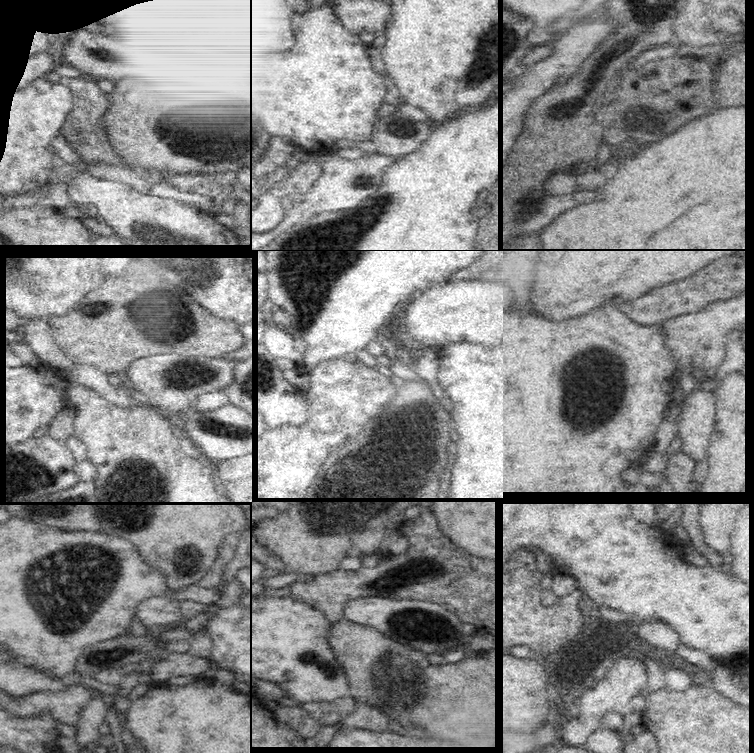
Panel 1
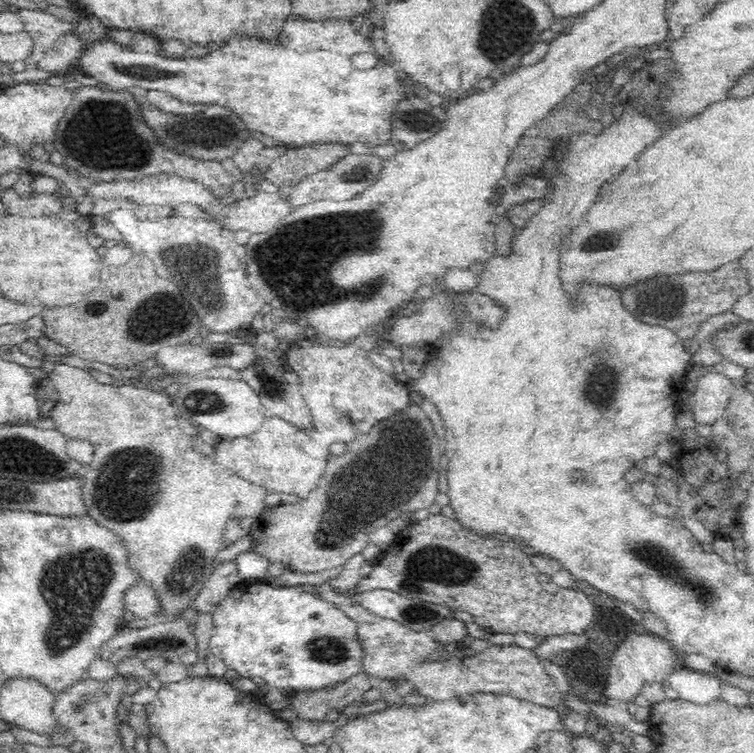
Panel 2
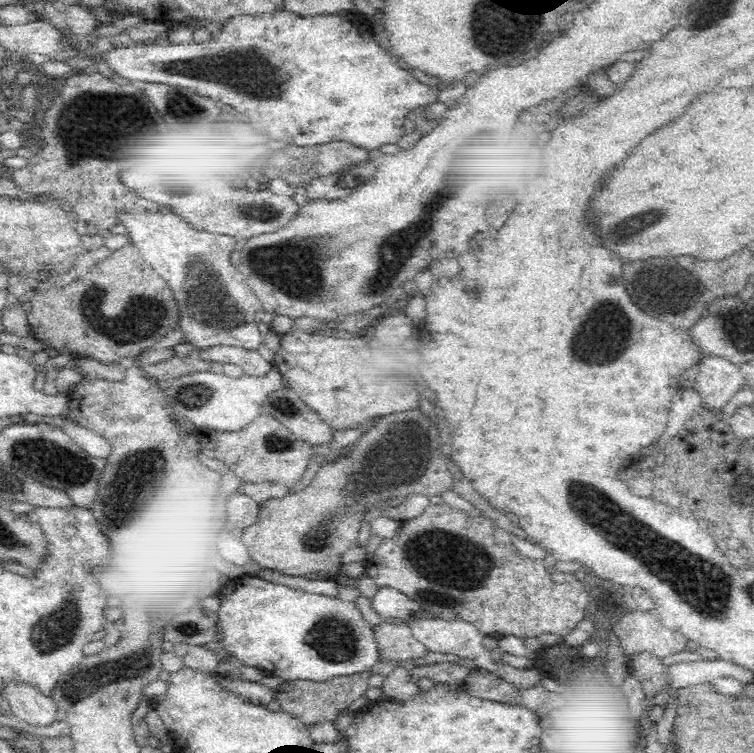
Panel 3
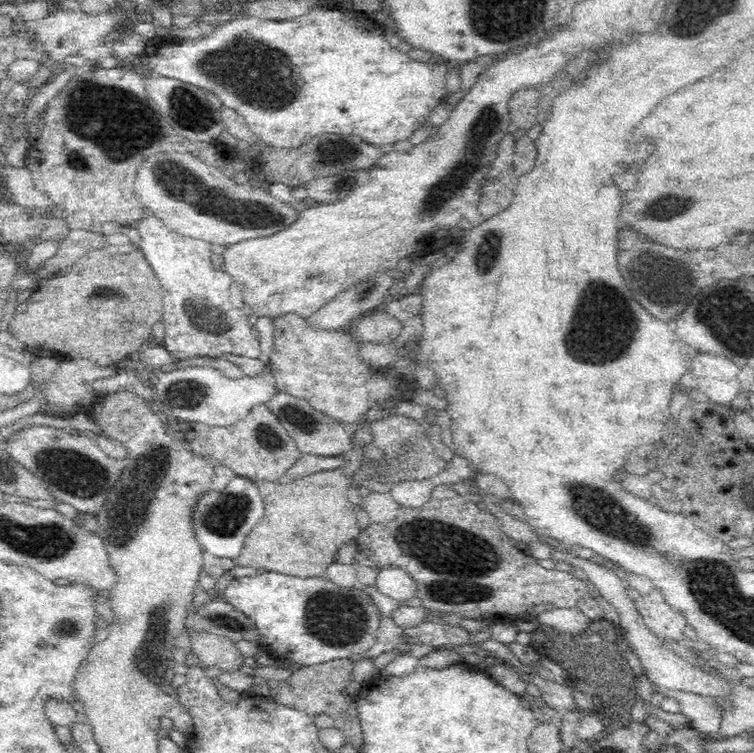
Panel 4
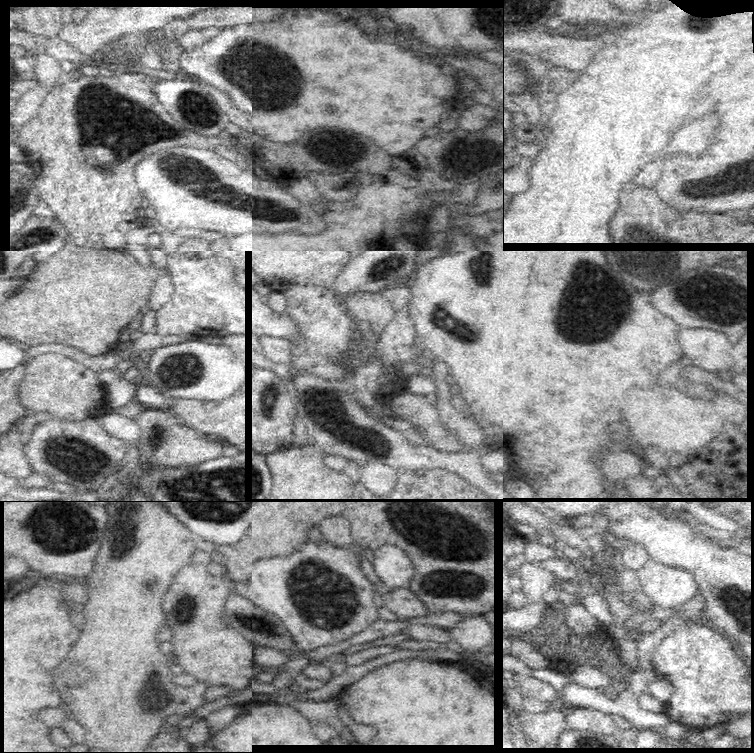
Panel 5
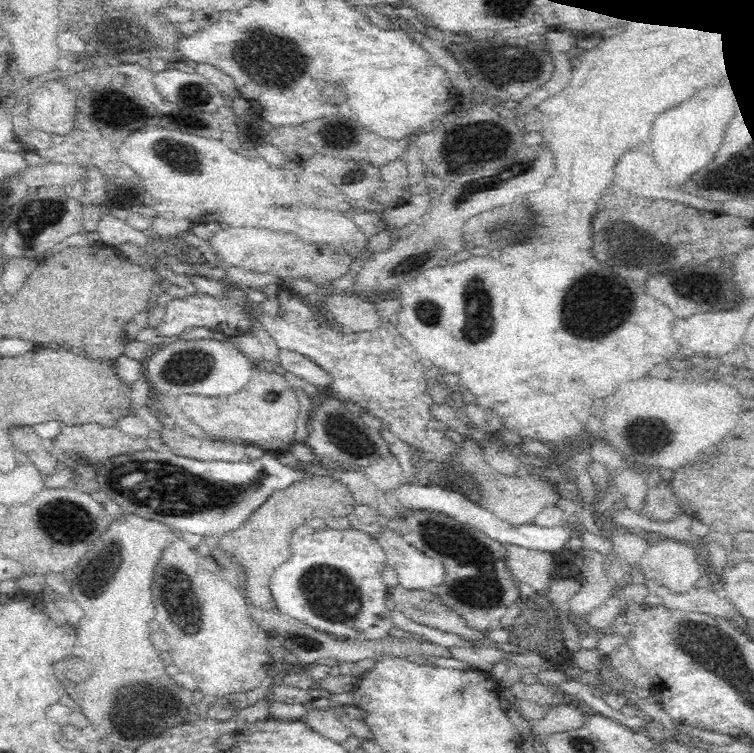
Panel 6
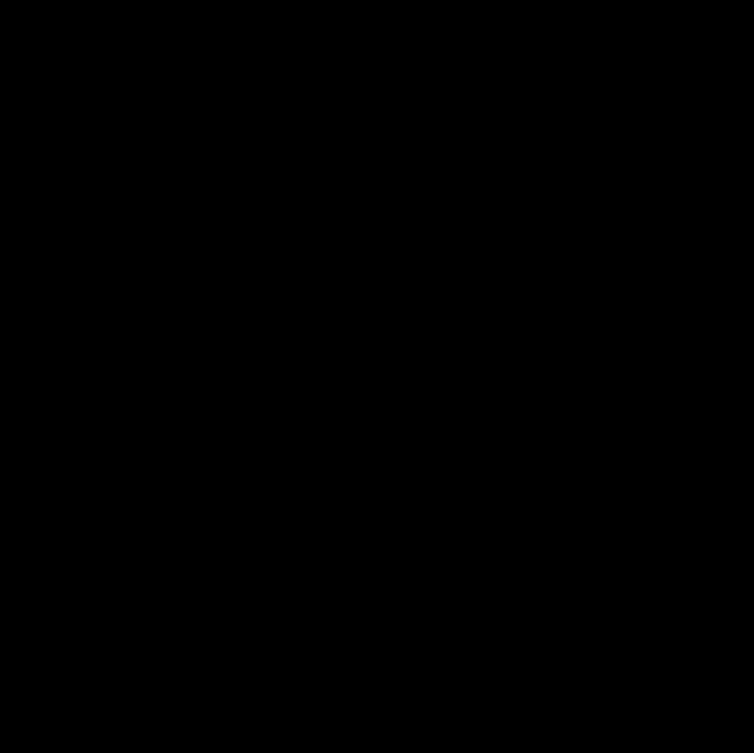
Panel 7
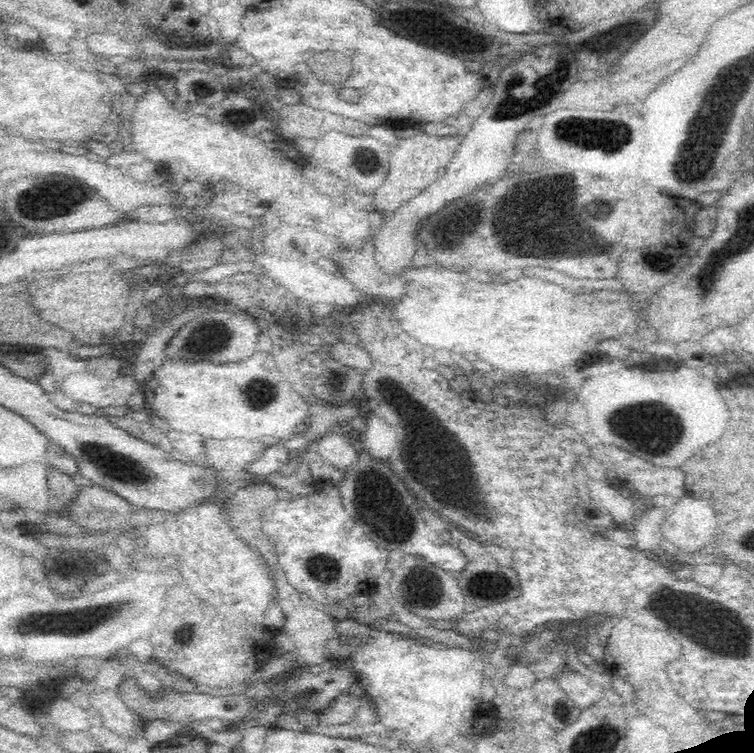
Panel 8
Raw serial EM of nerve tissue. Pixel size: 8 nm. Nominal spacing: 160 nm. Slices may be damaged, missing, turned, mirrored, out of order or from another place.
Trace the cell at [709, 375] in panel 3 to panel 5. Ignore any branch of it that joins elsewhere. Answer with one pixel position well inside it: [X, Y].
[708, 349]

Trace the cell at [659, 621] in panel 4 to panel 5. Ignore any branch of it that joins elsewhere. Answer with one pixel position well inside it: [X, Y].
[665, 585]

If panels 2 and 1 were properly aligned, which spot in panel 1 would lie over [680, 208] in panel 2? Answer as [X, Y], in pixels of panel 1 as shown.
[677, 203]

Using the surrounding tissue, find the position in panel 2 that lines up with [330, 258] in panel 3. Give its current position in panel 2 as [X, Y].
[327, 250]

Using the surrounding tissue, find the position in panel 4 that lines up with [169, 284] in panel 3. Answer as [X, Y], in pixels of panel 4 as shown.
[162, 290]

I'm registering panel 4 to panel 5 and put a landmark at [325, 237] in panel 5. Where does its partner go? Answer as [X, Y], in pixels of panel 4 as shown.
[320, 241]

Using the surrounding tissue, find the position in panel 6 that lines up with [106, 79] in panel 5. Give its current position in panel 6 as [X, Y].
[96, 71]

